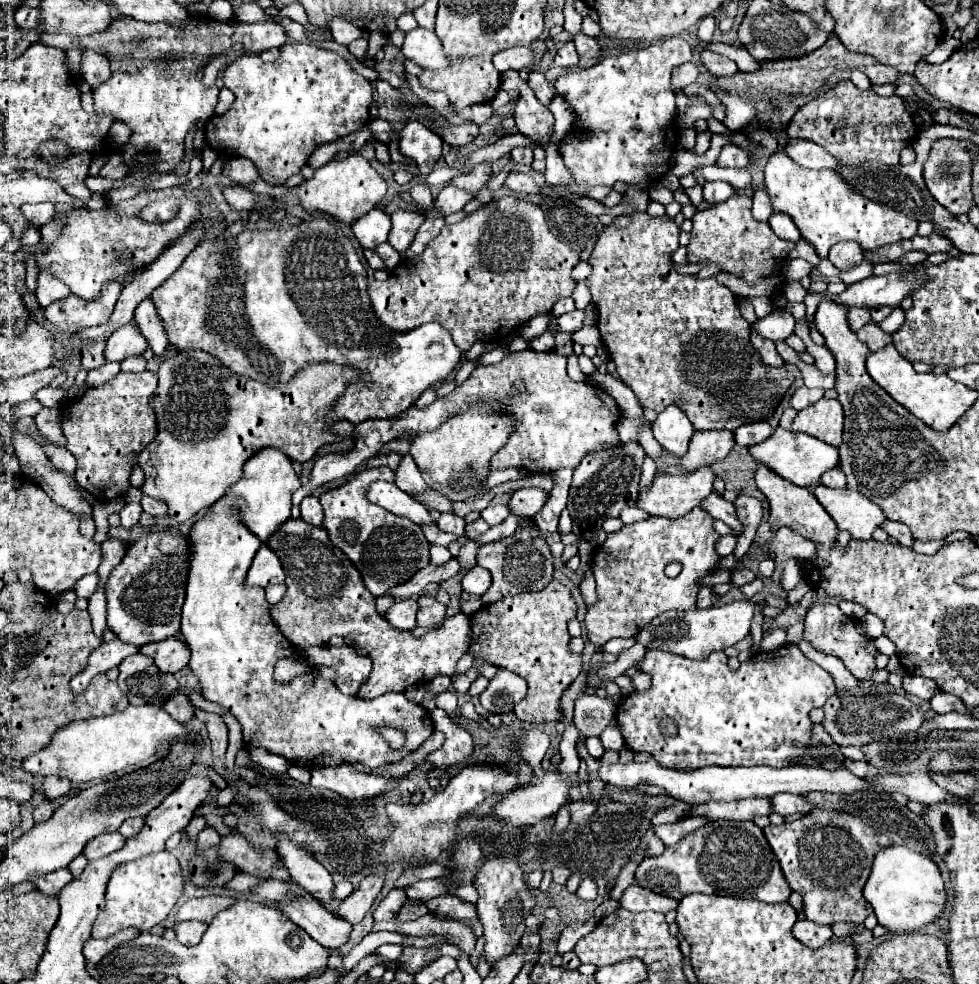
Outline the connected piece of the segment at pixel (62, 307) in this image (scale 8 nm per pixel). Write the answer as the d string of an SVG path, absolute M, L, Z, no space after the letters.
M112 280L102 286L102 292L94 300L82 300L74 294L68 298L56 300L54 304L44 308L44 316L48 322L52 322L60 332L74 334L80 328L98 326L108 322L112 316L114 304L122 292L122 284Z

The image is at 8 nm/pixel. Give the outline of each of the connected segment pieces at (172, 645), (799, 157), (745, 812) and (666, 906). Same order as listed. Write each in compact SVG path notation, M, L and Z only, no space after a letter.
M176 638L146 644L146 646L140 648L140 654L152 658L154 664L158 666L158 670L168 672L168 674L176 674L190 660L188 646L184 642L180 642L180 640L176 640Z
M788 140L786 144L786 154L800 166L804 168L836 168L842 166L842 162L836 162L836 158L828 156L828 152L824 152L824 148L818 148L814 142L808 140Z
M746 798L692 806L692 816L708 816L710 820L754 820L754 816L768 816L770 812L770 798Z
M632 884L624 890L620 904L622 904L622 908L626 908L630 912L650 912L652 910L652 912L668 914L670 910L676 910L678 900L662 896L662 894L654 894L648 888Z

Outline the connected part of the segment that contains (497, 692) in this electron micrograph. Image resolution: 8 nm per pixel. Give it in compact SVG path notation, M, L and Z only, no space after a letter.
M498 668L488 688L480 694L480 704L492 714L506 714L524 696L526 696L526 682L518 674L506 668Z

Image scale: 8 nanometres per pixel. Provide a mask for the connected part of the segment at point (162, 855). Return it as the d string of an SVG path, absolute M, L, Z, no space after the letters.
M156 852L152 856L144 856L144 860L128 862L118 866L112 872L112 878L106 888L106 906L94 922L92 936L94 938L108 938L124 928L136 928L140 932L148 932L174 908L184 892L184 878L178 860L170 852Z

